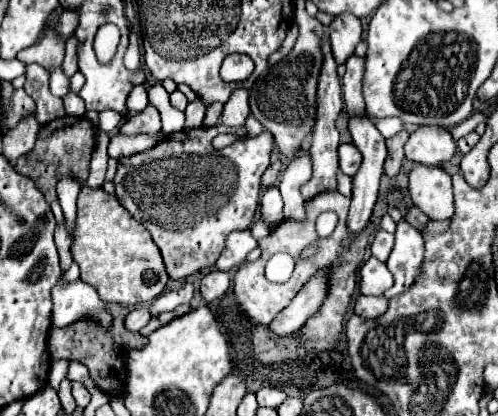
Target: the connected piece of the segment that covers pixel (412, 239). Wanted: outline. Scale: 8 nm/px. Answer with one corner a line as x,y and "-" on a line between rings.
405,219
399,221
395,231
395,247
387,259
387,267
393,273
393,287
383,293
385,299
391,299
411,287
411,283
417,279
423,263
423,237
421,233
411,227

